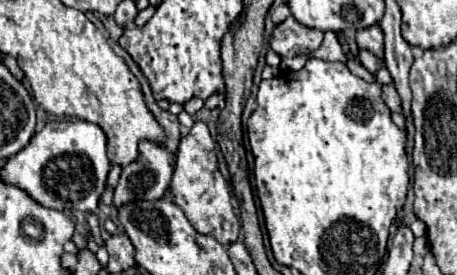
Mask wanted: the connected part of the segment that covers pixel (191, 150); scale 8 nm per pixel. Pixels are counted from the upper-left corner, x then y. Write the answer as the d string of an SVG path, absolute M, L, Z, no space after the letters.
M196 121L190 133L180 141L176 169L170 181L170 193L174 203L186 213L192 227L202 233L214 237L222 245L230 245L240 235L240 221L234 215L232 203L230 203L230 191L226 187L226 181L218 169L216 161L216 149L214 141L208 133L206 123Z

